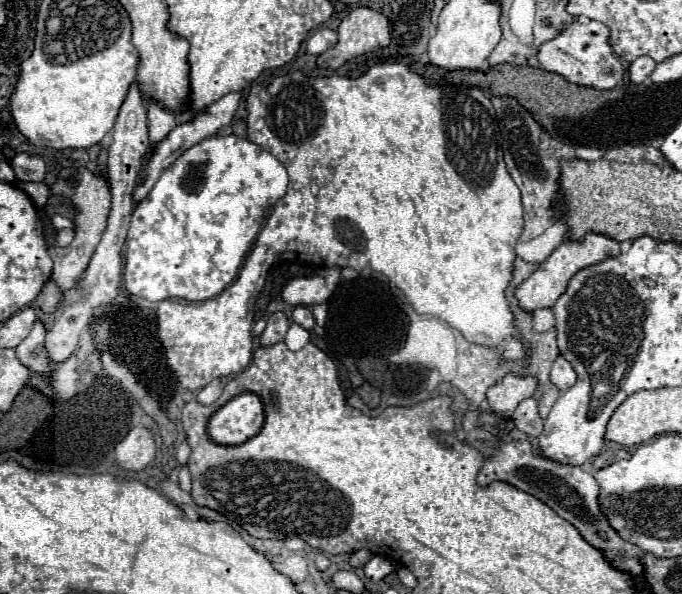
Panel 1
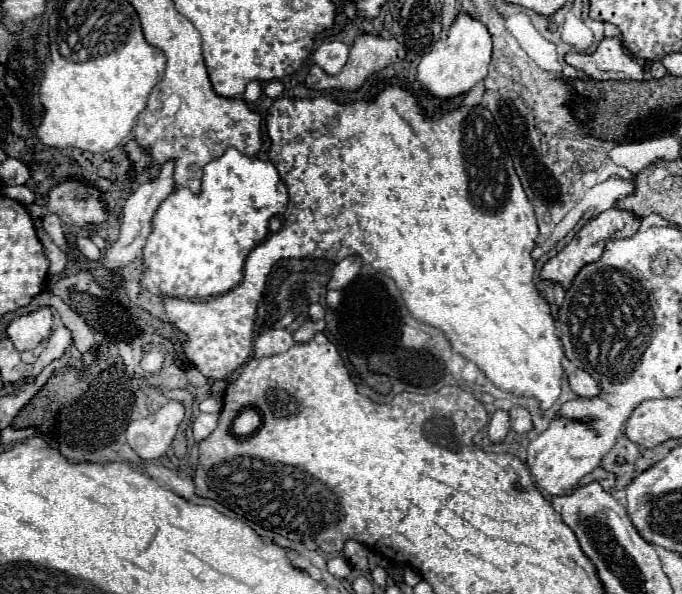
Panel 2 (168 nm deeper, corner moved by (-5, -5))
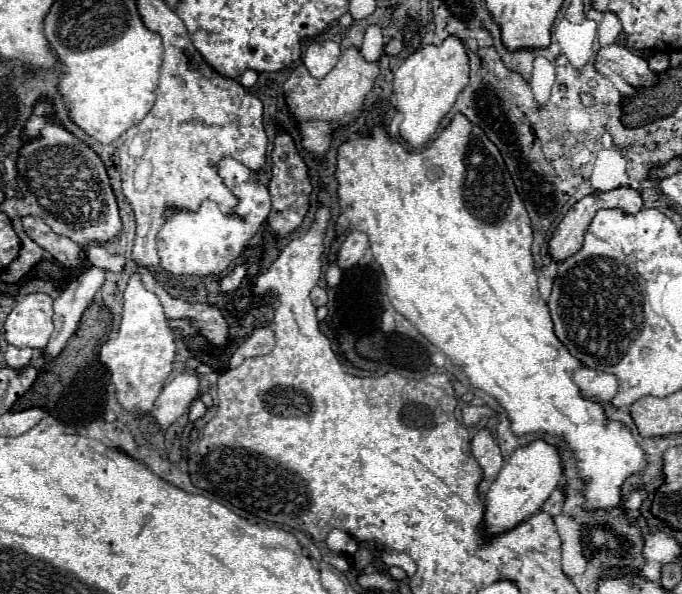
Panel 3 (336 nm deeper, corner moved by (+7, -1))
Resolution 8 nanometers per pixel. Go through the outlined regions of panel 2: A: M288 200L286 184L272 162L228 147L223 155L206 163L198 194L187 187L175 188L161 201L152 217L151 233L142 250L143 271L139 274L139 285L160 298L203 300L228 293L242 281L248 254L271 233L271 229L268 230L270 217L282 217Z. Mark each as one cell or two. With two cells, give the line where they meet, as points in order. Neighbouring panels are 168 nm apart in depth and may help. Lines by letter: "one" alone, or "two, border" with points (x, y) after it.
A: one

